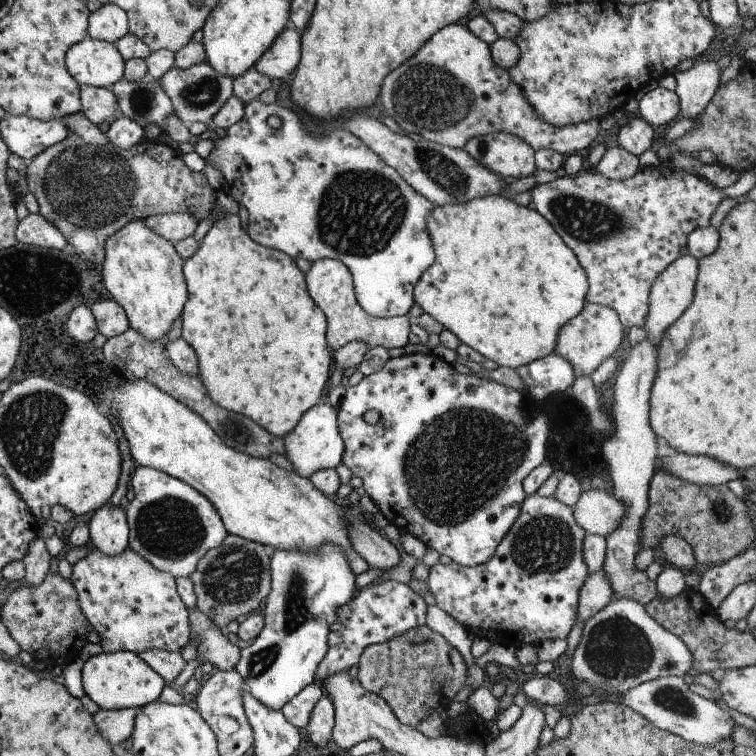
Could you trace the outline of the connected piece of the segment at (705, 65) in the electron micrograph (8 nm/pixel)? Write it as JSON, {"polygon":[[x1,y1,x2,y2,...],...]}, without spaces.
{"polygon":[[701,60,684,72,672,74,676,82,674,93,679,103,679,116,696,119,719,84,719,66,713,60]]}

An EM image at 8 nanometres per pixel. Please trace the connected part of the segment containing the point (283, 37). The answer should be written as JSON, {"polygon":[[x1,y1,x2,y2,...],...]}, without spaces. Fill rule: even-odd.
{"polygon":[[285,28,281,34,277,34,273,44,265,50,252,69,270,79,287,78,299,62,299,40,300,35,295,30]]}

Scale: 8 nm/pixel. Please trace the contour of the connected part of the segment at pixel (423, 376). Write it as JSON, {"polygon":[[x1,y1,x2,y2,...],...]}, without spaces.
{"polygon":[[397,352,389,357,384,366,377,372,367,373,363,371,363,377,355,386,350,386,339,398,336,404,337,430,343,440,343,454,341,462,349,468,352,476,361,478,365,494,369,496,378,512,381,513,389,523,399,530,418,538,426,548,433,548,437,554,444,554,459,566,472,567,487,562,503,536,509,532,511,524,517,520,521,503,526,494,522,489,522,480,545,461,545,440,547,440,547,420,541,412,532,418,523,414,524,392,505,387,502,384,489,379,479,378,476,374,457,373,451,364,445,362,439,356,432,353,427,354,403,354]]}

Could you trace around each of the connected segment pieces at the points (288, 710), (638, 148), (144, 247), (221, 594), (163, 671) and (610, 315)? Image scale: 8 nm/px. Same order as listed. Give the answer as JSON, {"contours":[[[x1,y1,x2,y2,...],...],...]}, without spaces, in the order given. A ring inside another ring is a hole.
{"contours":[[[311,682,301,688,293,698,285,702,279,712,283,714,283,718,291,726,303,731,305,726,307,726,313,706,315,706,315,703,323,693,321,686,317,682]],[[636,114,619,129,617,144,623,150,627,150,627,152,638,157,644,150,649,149,652,136,651,126]],[[143,219,129,222,103,244,105,256,99,267,99,278,111,298,121,306,131,330,149,342,165,339,174,320,181,316,187,302,182,262,171,242,145,226]],[[231,533,225,534,223,542,211,548,199,558,195,570,189,574,195,593,195,606,201,610,217,628,227,626,237,616,249,614,263,598,269,594,269,559,271,549,256,542,239,538]],[[163,649,143,650,139,652,139,658,154,670,165,684,171,684,177,674,185,668,187,661,179,654,179,651,166,651]],[[585,303,581,312,570,318,558,330,553,354,565,358,571,364,575,378,590,376,603,360,618,354,624,348,625,335,626,330,612,308,597,303]]]}

